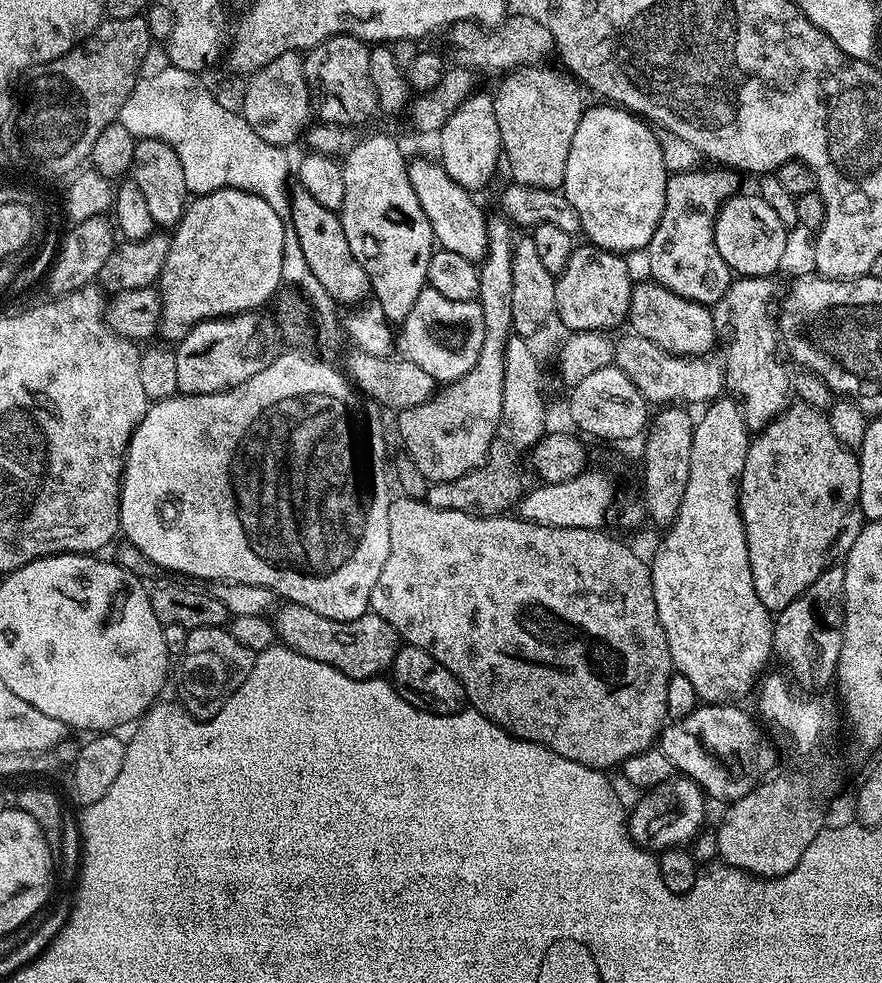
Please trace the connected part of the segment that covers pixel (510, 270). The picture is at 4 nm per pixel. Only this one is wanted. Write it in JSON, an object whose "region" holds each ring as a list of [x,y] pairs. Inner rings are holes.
{"region":[[[493,215],[488,221],[488,253],[478,264],[478,303],[482,306],[482,314],[486,318],[486,338],[478,362],[462,378],[445,383],[436,395],[426,402],[399,409],[398,412],[400,418],[396,426],[400,430],[400,440],[409,452],[407,455],[428,482],[462,478],[467,472],[479,468],[488,459],[488,451],[499,433],[496,431],[502,428],[502,384],[506,374],[504,351],[506,342],[514,334],[514,225],[511,220],[500,216]]]}

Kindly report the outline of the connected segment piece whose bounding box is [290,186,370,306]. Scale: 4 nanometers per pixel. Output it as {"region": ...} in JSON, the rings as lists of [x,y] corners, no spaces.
{"region":[[[301,186],[293,187],[290,192],[290,232],[298,238],[298,246],[302,246],[310,274],[322,282],[322,290],[326,290],[337,305],[356,306],[369,299],[368,275],[358,266],[358,258],[350,254],[350,242],[346,242],[346,230],[342,230],[339,215],[326,210],[326,206],[319,204]]]}

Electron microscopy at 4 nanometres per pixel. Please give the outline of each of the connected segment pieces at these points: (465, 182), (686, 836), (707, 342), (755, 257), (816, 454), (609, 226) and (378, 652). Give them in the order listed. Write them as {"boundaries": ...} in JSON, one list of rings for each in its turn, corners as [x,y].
{"boundaries":[[[[473,91],[450,114],[450,118],[441,126],[438,133],[440,139],[439,164],[444,167],[446,174],[458,182],[458,186],[469,190],[484,188],[492,180],[500,160],[502,164],[502,149],[498,134],[498,118],[494,118],[492,96],[489,93]]],[[[671,778],[656,788],[647,789],[641,796],[644,797],[633,808],[630,808],[628,816],[628,833],[632,835],[632,839],[640,847],[649,850],[663,850],[691,845],[691,840],[699,834],[700,827],[704,824],[704,800],[706,801],[706,796],[699,784],[695,784],[687,778]]],[[[633,283],[627,319],[627,323],[632,324],[631,331],[676,356],[702,356],[711,353],[712,347],[718,344],[711,307],[682,298],[674,294],[674,290],[661,284],[647,283]]],[[[737,194],[728,197],[716,213],[714,246],[718,254],[722,254],[722,262],[726,262],[726,266],[732,269],[737,277],[775,277],[784,255],[788,252],[788,232],[789,229],[782,222],[782,218],[778,218],[774,209],[762,202],[759,194]]],[[[793,402],[782,415],[774,417],[765,428],[759,429],[751,437],[746,454],[746,466],[740,475],[740,517],[746,534],[746,550],[750,554],[750,574],[754,578],[754,590],[758,590],[758,598],[762,598],[762,606],[766,606],[773,614],[790,606],[794,598],[798,598],[812,585],[818,574],[843,561],[847,556],[850,546],[854,546],[858,534],[866,523],[860,509],[860,462],[853,449],[847,448],[842,442],[838,442],[838,438],[834,438],[834,430],[830,430],[830,422],[821,409],[812,408],[806,403]]],[[[600,102],[597,108],[585,107],[578,130],[574,130],[574,142],[570,142],[562,191],[570,206],[574,206],[574,214],[578,214],[580,232],[588,235],[585,236],[587,243],[617,254],[647,249],[666,206],[666,182],[670,173],[663,161],[662,150],[653,125],[636,113],[611,102]]],[[[285,603],[275,613],[274,623],[279,643],[283,647],[306,658],[314,658],[314,662],[326,662],[326,666],[334,666],[334,670],[355,680],[383,677],[391,669],[396,651],[402,647],[394,626],[371,610],[353,620],[338,622],[322,618],[322,614],[314,614],[314,610],[301,604]]]]}

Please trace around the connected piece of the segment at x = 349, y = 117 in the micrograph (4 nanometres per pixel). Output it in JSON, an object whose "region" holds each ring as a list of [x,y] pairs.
{"region":[[[331,36],[307,53],[304,73],[308,83],[308,93],[312,99],[315,119],[322,124],[338,124],[351,129],[352,124],[364,124],[372,115],[377,115],[376,87],[374,78],[370,78],[370,48],[357,36]]]}

